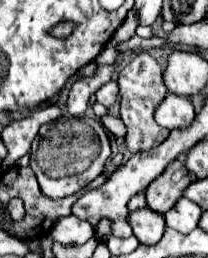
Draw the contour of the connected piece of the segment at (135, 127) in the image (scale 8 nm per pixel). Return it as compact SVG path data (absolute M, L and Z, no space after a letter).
M147 52L137 54L121 72L119 72L119 96L121 96L121 118L127 126L127 136L125 142L129 146L129 150L137 152L137 150L151 150L153 146L161 144L167 136L169 130L161 128L155 120L155 108L163 102L163 98L167 96L167 88L163 84L163 70L157 64L157 60L153 56L149 56Z

